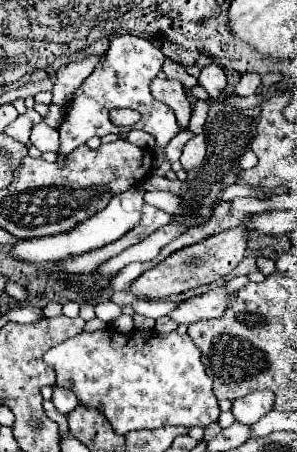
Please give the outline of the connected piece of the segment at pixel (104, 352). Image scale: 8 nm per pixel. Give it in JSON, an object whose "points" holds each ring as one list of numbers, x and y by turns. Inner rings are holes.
{"points":[[115,329,101,331,83,331,61,345,49,349,43,357,49,365,53,365,57,373,57,385,69,387,83,407,93,407,111,423,117,435,127,435,137,429,159,429,165,425,183,425,183,427,207,427,219,417,219,403,213,395,213,381,207,377,201,353,189,335,181,337,175,331,157,337,157,333,147,331,131,331,127,335,117,333]]}

